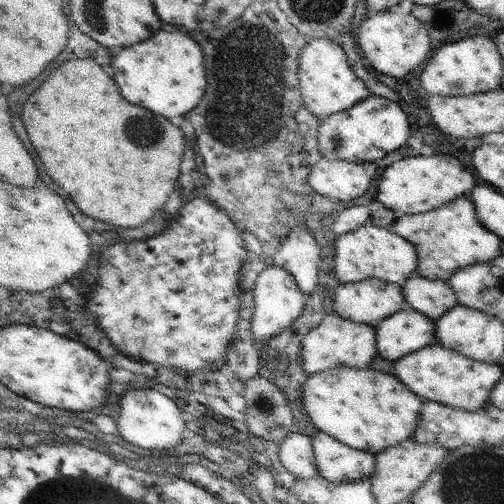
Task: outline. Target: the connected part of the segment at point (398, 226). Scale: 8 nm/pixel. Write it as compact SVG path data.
M469 195L460 196L450 204L445 204L442 208L426 212L426 214L401 214L387 229L414 245L418 254L416 274L430 280L448 282L448 279L461 268L476 263L490 262L501 254L502 239L492 234L490 230L486 230L478 222L477 207L472 204Z

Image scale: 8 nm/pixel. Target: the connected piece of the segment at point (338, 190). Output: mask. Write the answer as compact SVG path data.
M320 160L312 166L308 182L324 196L348 202L363 196L370 188L370 182L379 177L380 169L374 163L356 164L343 160Z

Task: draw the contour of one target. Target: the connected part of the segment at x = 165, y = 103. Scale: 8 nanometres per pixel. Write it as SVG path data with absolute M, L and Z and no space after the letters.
M160 28L148 40L116 51L110 66L114 70L113 79L128 102L146 106L168 119L184 116L196 108L208 86L202 48L182 29L168 32Z

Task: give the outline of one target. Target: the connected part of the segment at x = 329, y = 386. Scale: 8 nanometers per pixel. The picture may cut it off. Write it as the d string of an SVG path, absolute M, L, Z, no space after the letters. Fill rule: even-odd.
M334 367L318 374L308 375L302 383L303 405L313 424L322 432L346 446L379 455L383 450L396 446L413 436L423 399L417 397L396 375L390 375L373 369L352 369Z

